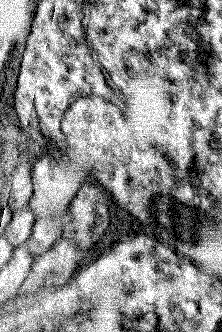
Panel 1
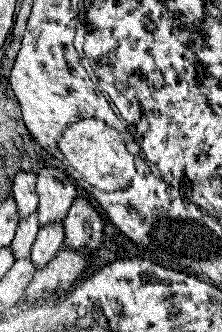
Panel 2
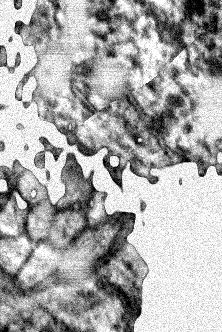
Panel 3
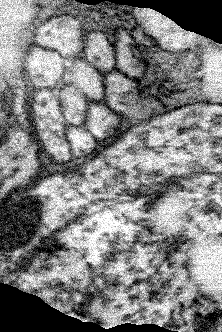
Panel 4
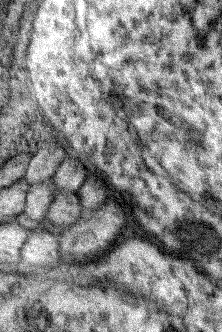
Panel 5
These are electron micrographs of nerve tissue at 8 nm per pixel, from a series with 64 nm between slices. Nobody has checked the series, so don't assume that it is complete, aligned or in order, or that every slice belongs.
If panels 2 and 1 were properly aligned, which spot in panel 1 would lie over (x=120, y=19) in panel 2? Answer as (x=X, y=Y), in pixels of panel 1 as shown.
(x=124, y=0)

